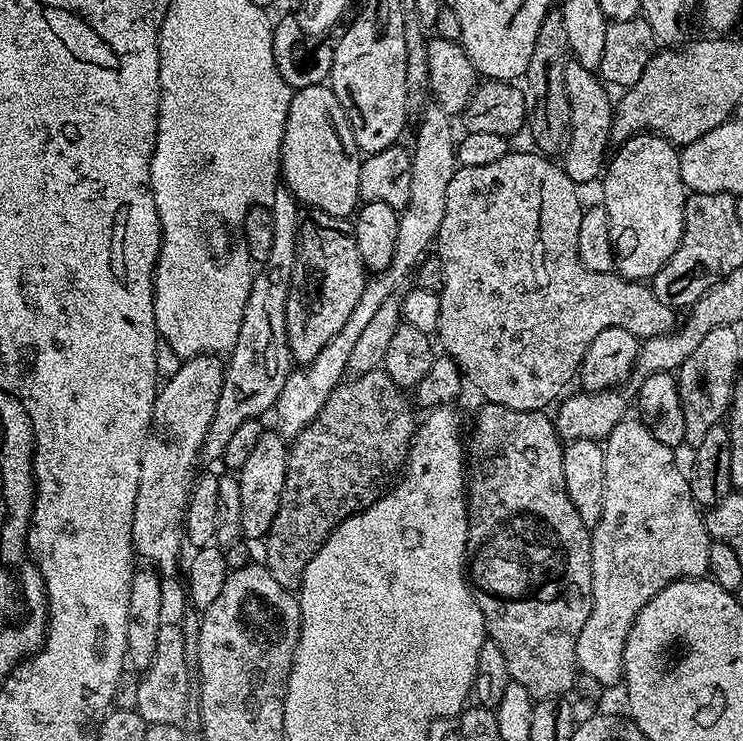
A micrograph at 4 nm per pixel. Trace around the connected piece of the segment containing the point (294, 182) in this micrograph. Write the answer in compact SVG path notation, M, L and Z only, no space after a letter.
M322 83L295 89L290 110L286 114L286 130L282 134L280 176L283 187L290 189L296 201L308 210L325 212L341 218L351 217L361 203L358 186L361 159L362 153L354 142L348 116L342 110L338 98L332 93L331 87L327 83Z

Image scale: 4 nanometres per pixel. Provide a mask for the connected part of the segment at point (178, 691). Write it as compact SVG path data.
M161 623L158 630L158 639L154 645L154 658L150 666L139 677L136 684L136 704L134 711L145 720L147 724L180 724L185 715L190 701L191 690L194 684L188 681L190 667L187 664L184 649L183 634L180 624Z

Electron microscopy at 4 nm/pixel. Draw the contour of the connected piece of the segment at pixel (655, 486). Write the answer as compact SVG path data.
M643 419L619 420L603 441L606 458L606 478L602 498L602 518L592 533L592 609L582 634L578 634L576 663L580 672L598 678L605 686L619 685L624 674L624 647L634 618L658 590L675 580L695 580L703 577L710 562L712 540L704 524L701 509L692 499L688 476L675 464L677 453L662 446Z

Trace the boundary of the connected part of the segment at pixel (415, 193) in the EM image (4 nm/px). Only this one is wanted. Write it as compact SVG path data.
M428 106L419 117L420 125L416 128L416 145L411 145L412 169L410 170L410 202L399 209L398 238L394 238L394 258L384 272L369 275L364 281L362 298L358 298L358 306L346 318L346 326L318 350L318 358L303 366L293 367L286 378L286 386L282 386L282 394L278 394L274 417L275 427L281 436L294 438L322 410L326 398L345 379L350 362L350 350L358 342L364 327L374 318L374 313L386 302L386 298L397 295L400 282L411 272L412 267L424 256L424 251L431 249L436 243L436 235L442 226L442 214L446 214L446 189L450 186L450 178L454 178L458 161L456 158L457 141L452 140L452 128L448 125L449 113L435 106Z

